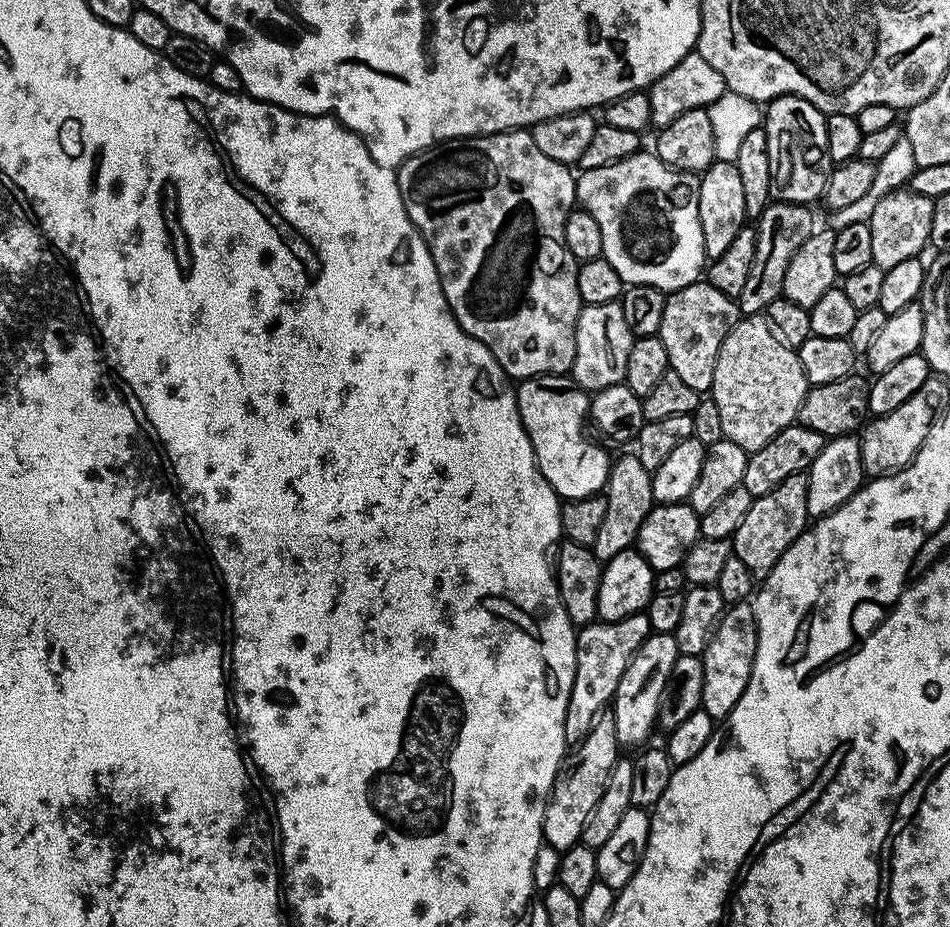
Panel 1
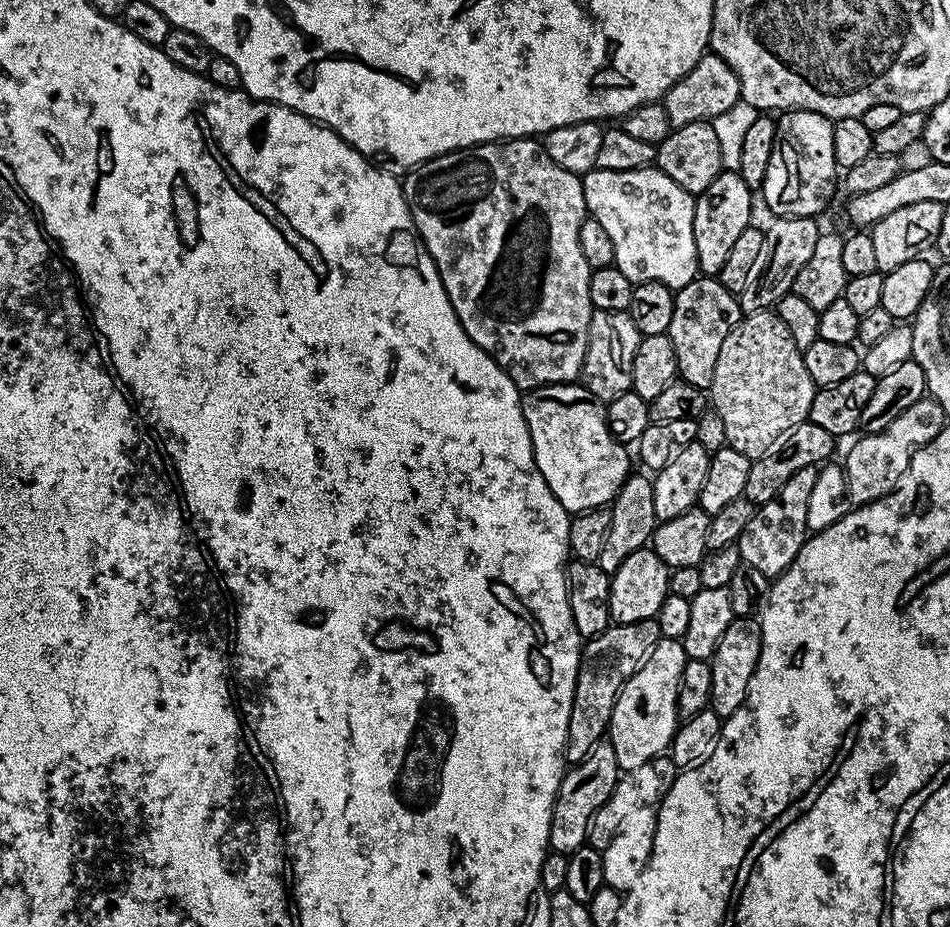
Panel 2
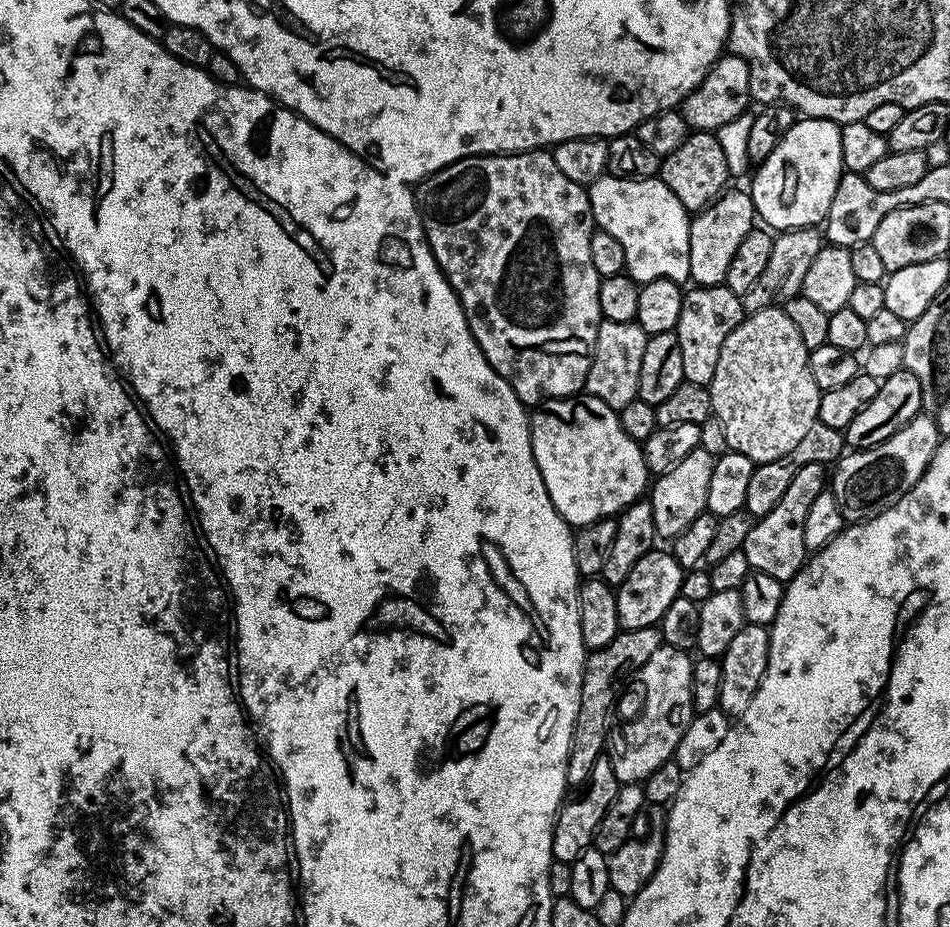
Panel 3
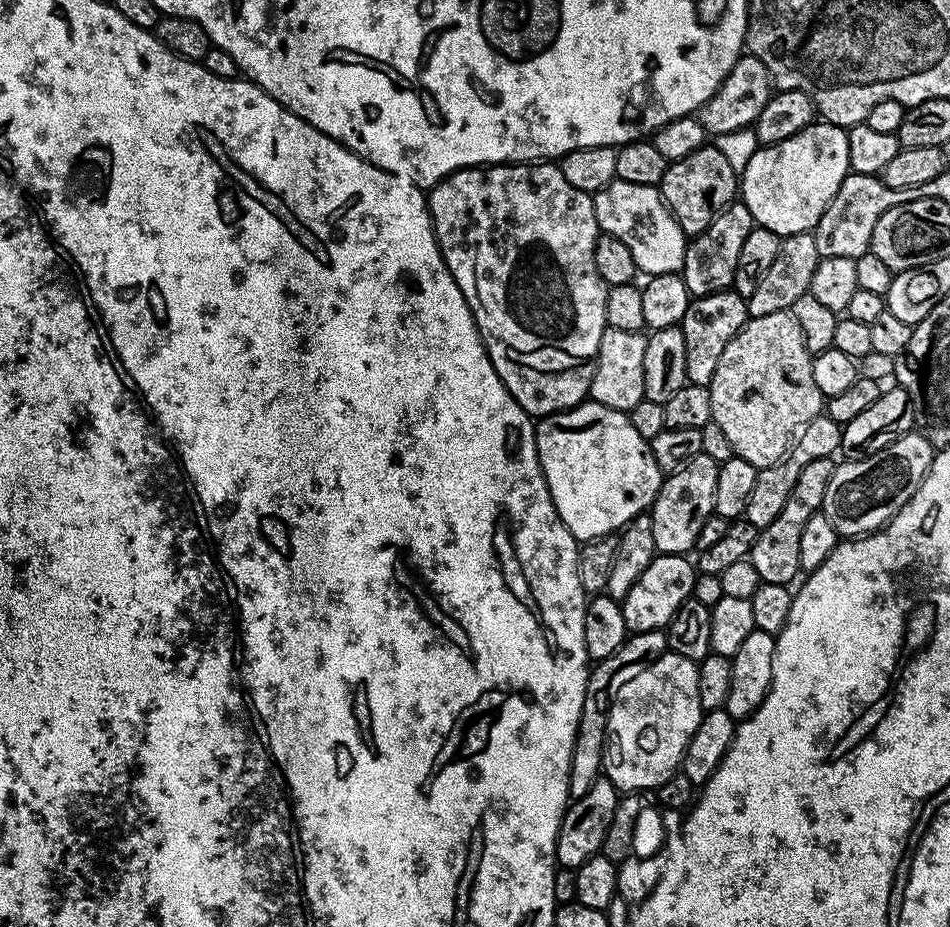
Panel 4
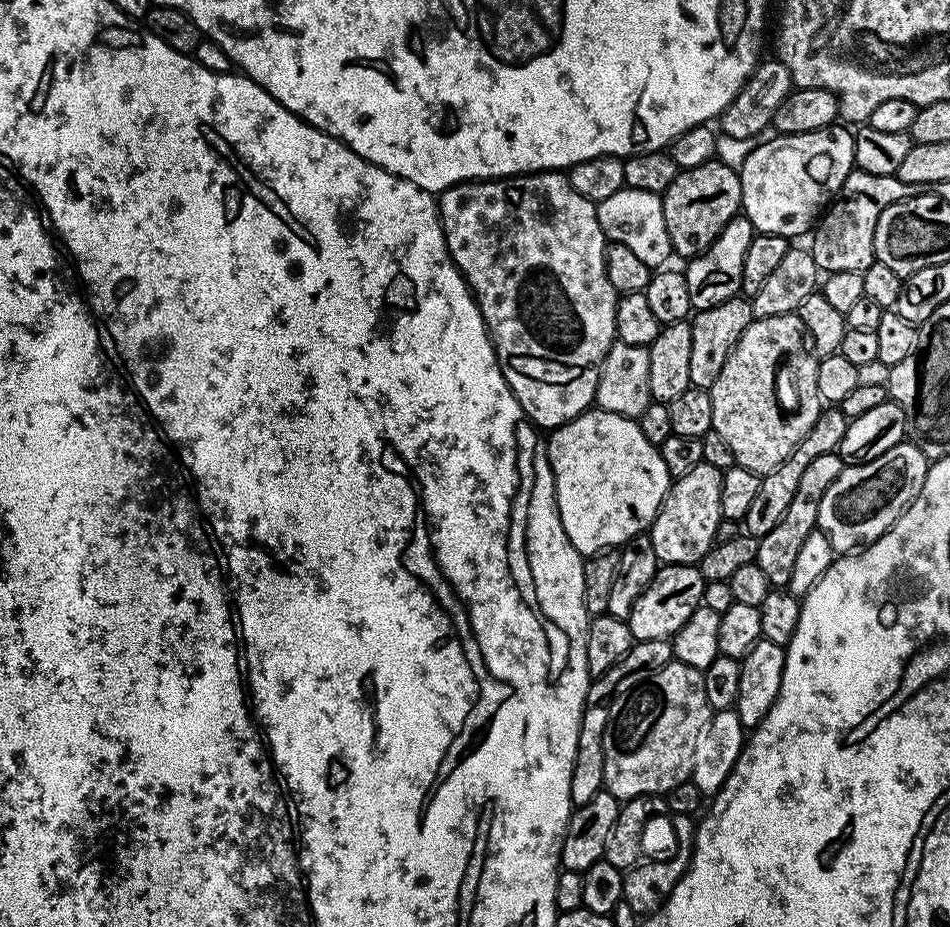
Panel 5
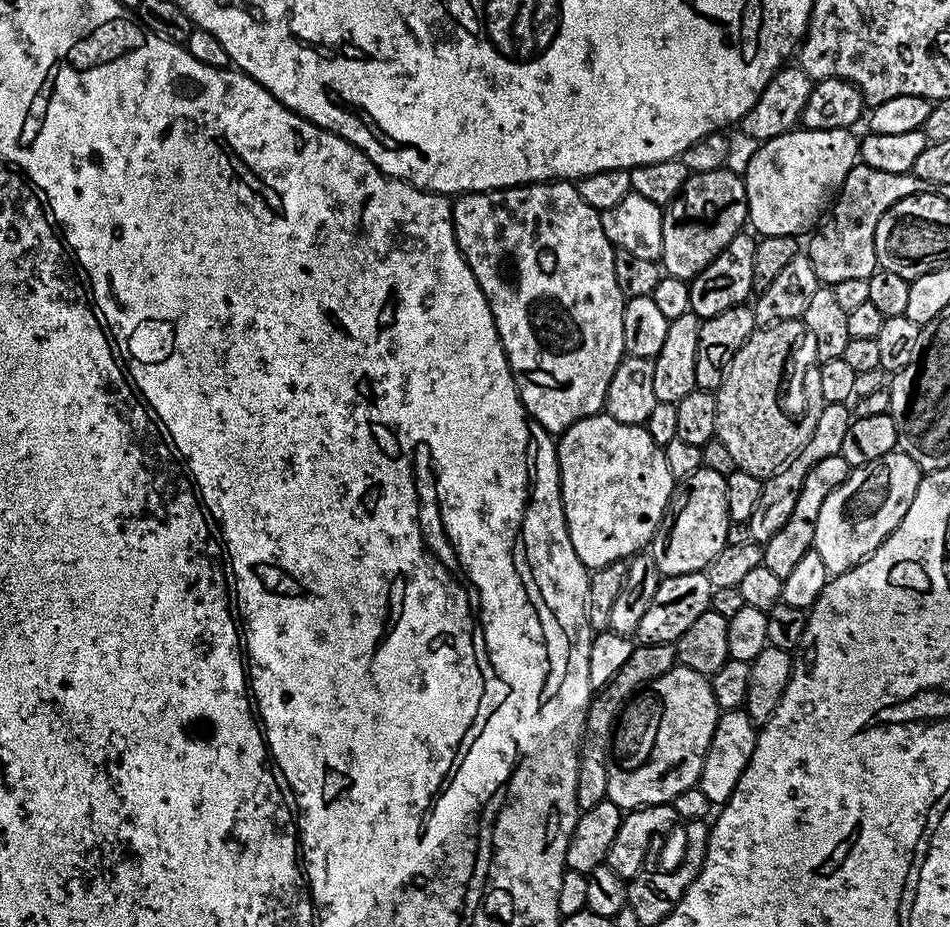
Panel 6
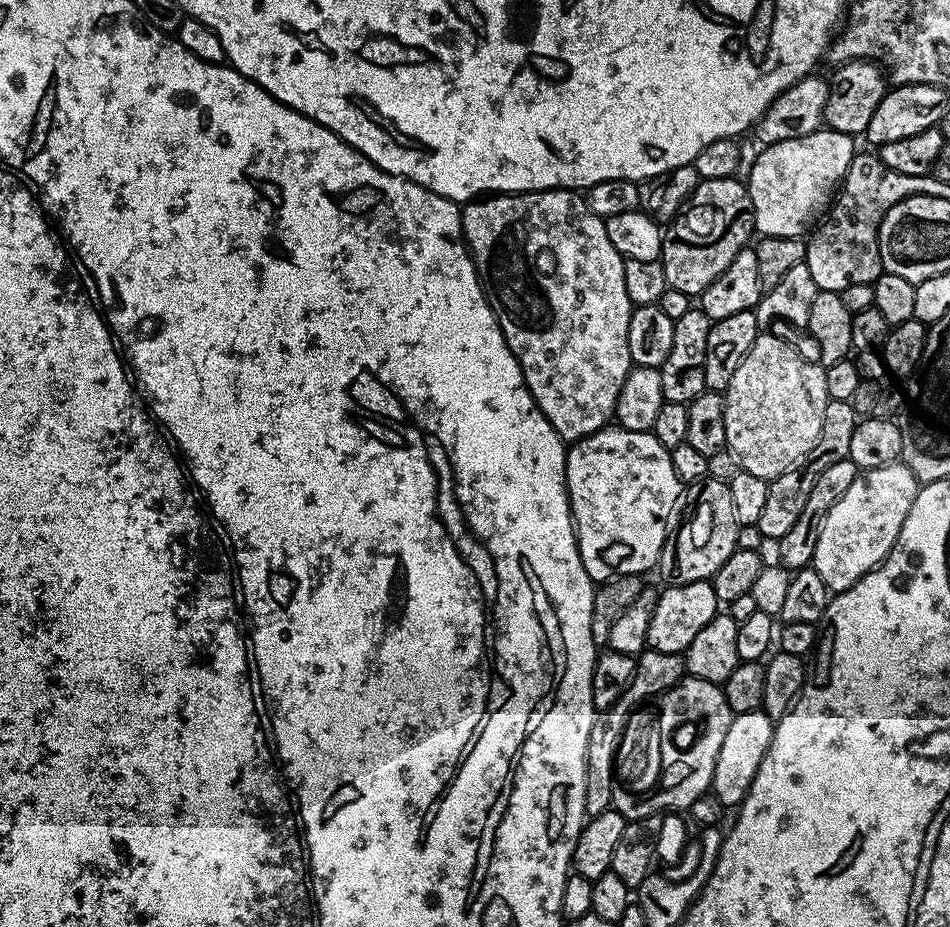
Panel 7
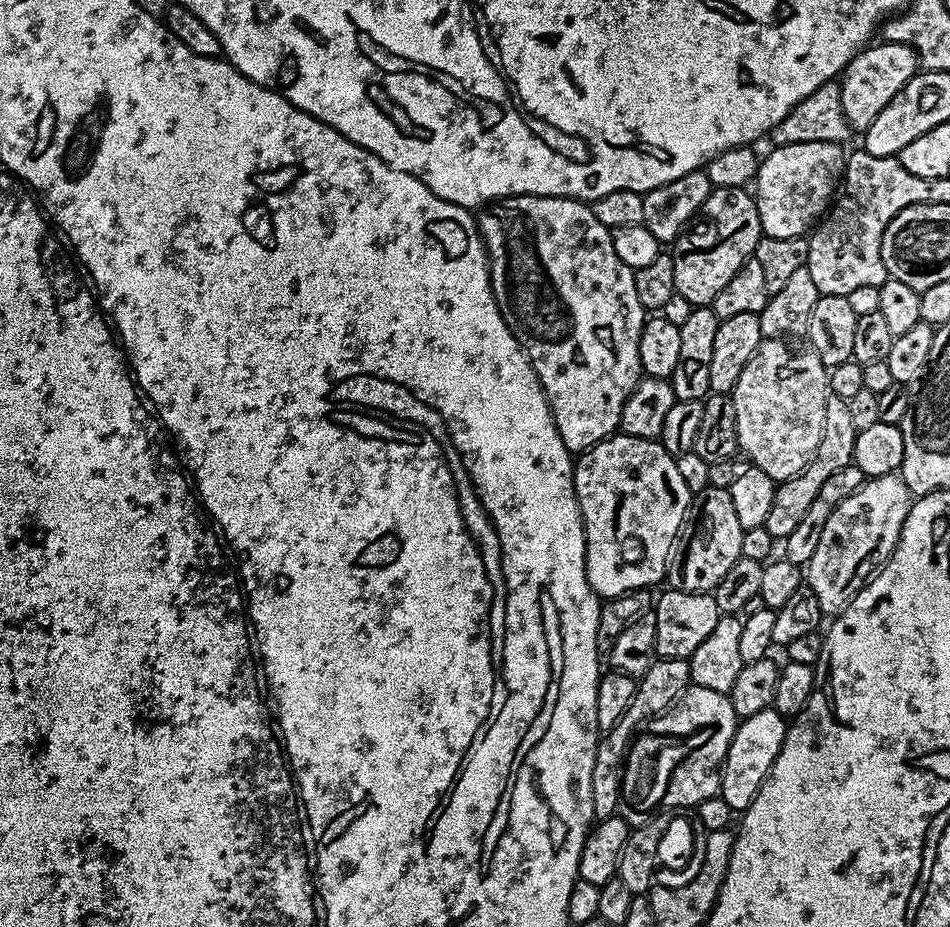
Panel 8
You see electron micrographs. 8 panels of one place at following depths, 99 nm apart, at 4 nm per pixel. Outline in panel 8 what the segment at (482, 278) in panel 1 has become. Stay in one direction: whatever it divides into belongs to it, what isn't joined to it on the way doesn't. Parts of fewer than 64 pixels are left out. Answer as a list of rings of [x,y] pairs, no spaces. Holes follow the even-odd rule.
[[[506,196],[479,209],[478,227],[480,236],[484,239],[484,250],[488,254],[488,279],[492,282],[492,293],[498,310],[532,364],[562,442],[568,447],[569,453],[585,452],[587,448],[593,448],[595,444],[602,442],[619,429],[622,406],[642,378],[638,338],[642,334],[646,310],[642,302],[638,302],[638,290],[634,290],[636,273],[633,268],[622,262],[622,258],[618,258],[618,254],[614,254],[610,229],[602,226],[598,218],[594,218],[591,207],[583,200],[572,200],[568,196]]]

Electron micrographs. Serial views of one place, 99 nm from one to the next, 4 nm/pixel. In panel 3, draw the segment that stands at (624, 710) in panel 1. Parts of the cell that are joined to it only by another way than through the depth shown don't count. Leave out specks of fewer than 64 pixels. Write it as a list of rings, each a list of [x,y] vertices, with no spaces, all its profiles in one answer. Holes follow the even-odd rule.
[[[661,643],[658,650],[640,668],[638,679],[640,688],[644,691],[644,701],[640,704],[636,716],[624,720],[621,724],[613,723],[608,733],[606,755],[608,761],[614,766],[614,774],[620,779],[621,784],[634,784],[648,779],[658,766],[662,766],[667,760],[676,755],[676,747],[686,730],[686,726],[692,721],[692,662],[693,657],[687,652],[671,648],[666,643]]]

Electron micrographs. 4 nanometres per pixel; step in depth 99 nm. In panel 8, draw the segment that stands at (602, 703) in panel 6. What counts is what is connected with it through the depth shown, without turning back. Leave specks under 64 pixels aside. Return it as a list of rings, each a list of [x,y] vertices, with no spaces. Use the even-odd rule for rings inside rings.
[[[661,656],[653,660],[650,670],[646,670],[644,676],[639,677],[634,702],[626,706],[626,714],[622,714],[622,718],[618,718],[618,722],[614,722],[614,726],[610,726],[610,730],[603,733],[596,743],[594,774],[590,778],[590,798],[594,802],[592,814],[596,820],[605,820],[617,815],[620,806],[620,783],[624,777],[624,762],[628,759],[628,746],[637,735],[638,729],[653,716],[659,716],[667,708],[671,708],[691,684],[690,666],[688,661],[682,658]]]

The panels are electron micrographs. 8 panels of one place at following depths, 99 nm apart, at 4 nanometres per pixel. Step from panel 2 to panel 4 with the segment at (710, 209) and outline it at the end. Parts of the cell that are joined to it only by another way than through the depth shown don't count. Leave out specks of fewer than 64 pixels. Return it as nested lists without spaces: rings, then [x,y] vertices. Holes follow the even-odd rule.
[[[733,202],[716,215],[714,222],[710,222],[704,232],[687,241],[682,275],[689,297],[709,296],[732,288],[734,274],[738,270],[738,257],[753,226],[754,221],[747,206],[743,202]]]

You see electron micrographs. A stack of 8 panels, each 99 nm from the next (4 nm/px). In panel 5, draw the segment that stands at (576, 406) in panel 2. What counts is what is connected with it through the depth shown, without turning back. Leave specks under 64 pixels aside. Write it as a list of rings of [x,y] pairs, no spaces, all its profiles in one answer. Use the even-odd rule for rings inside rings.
[[[593,407],[578,418],[551,429],[547,436],[546,455],[556,483],[558,510],[566,538],[570,538],[574,550],[587,558],[605,550],[619,549],[651,529],[664,496],[668,493],[670,477],[666,462],[662,462],[659,447],[646,439],[636,420]]]

